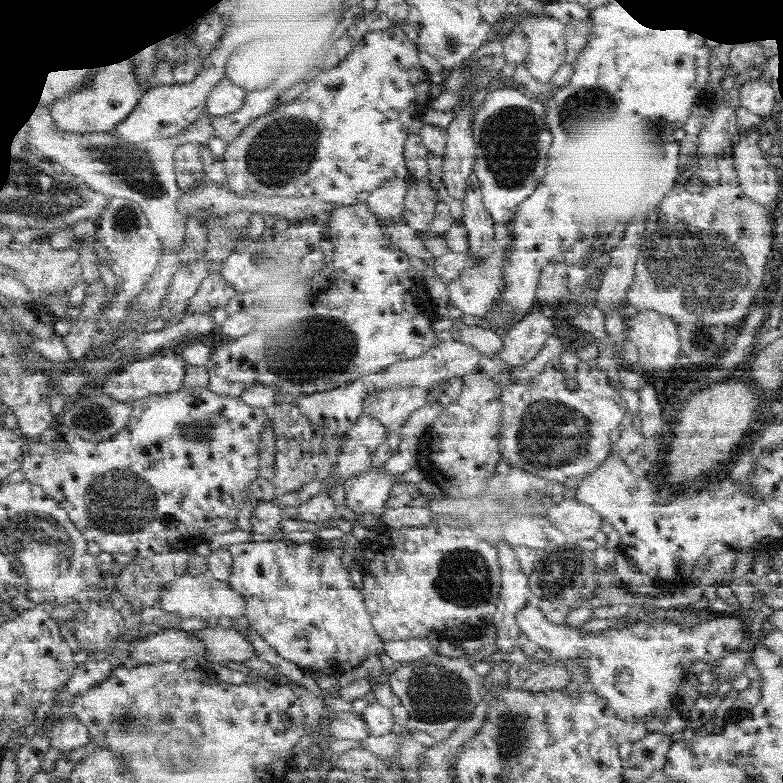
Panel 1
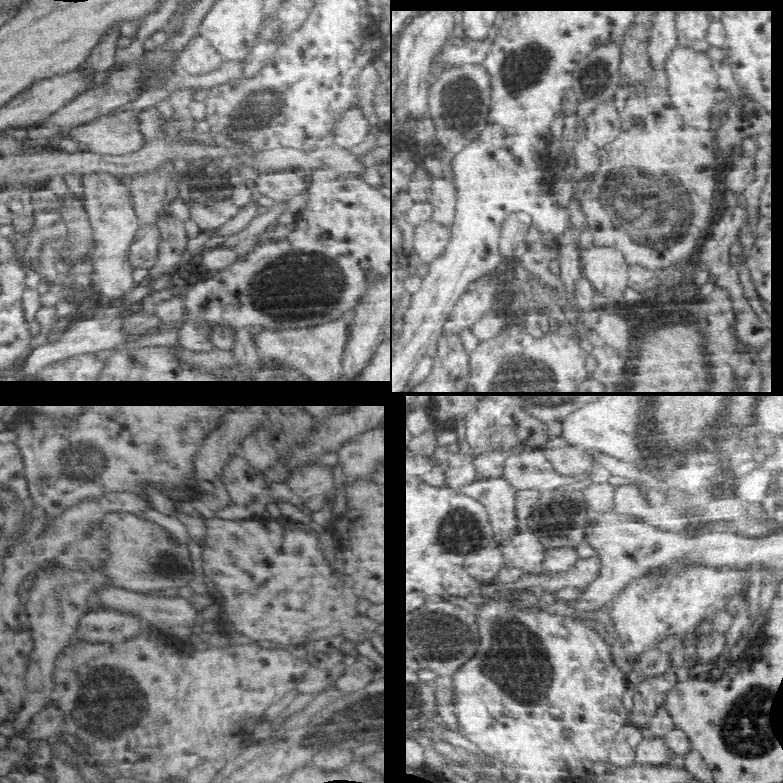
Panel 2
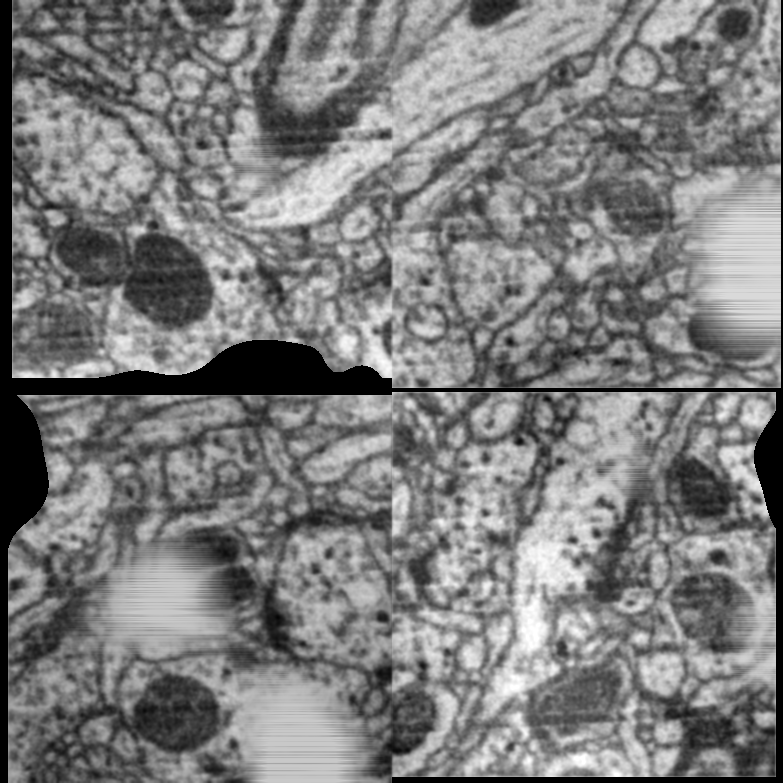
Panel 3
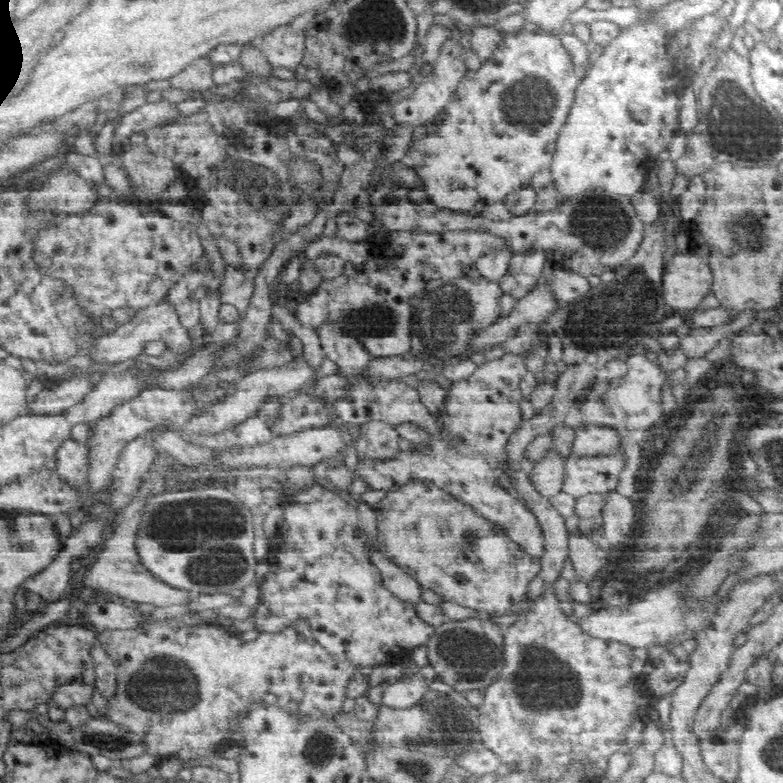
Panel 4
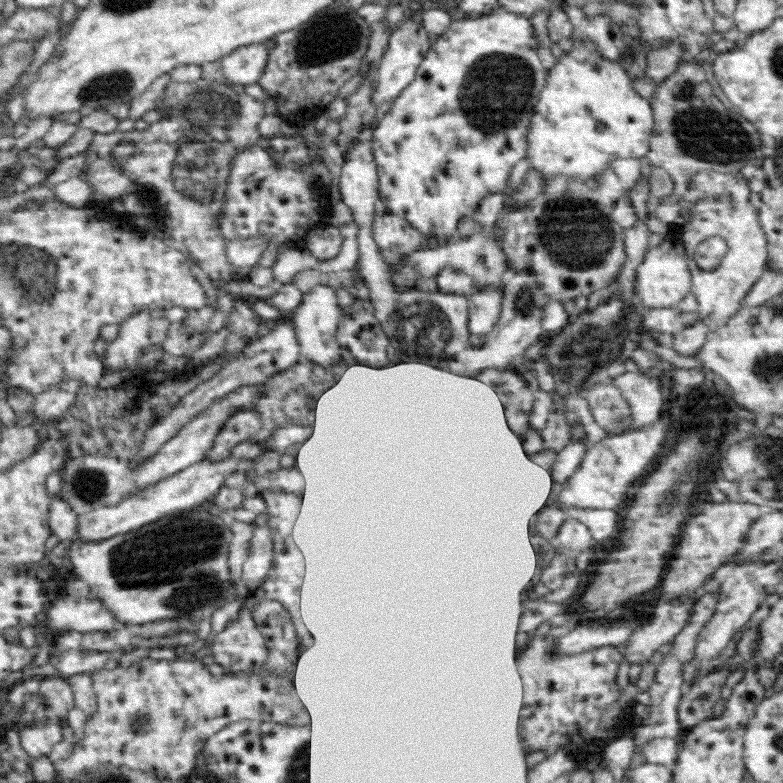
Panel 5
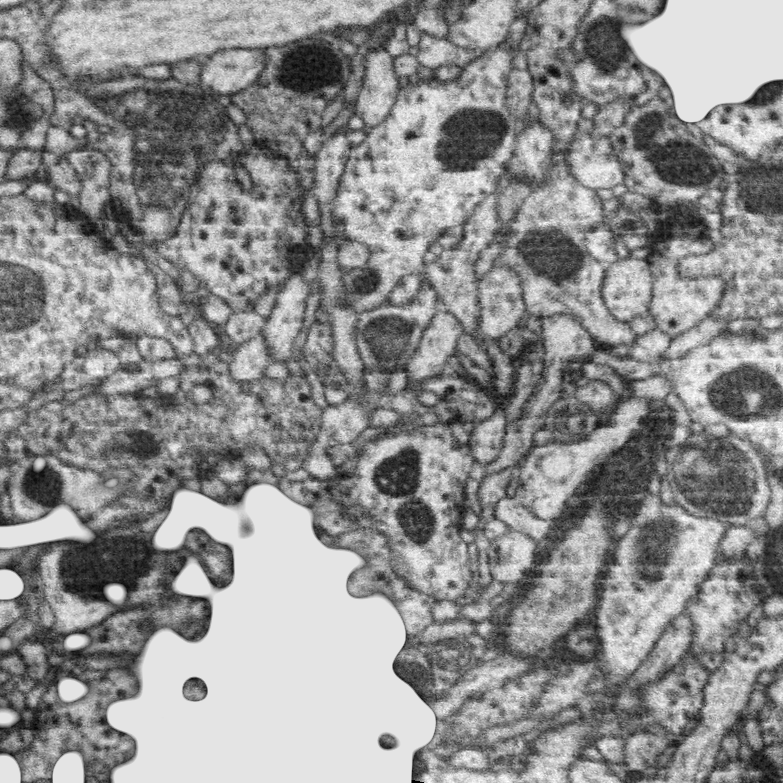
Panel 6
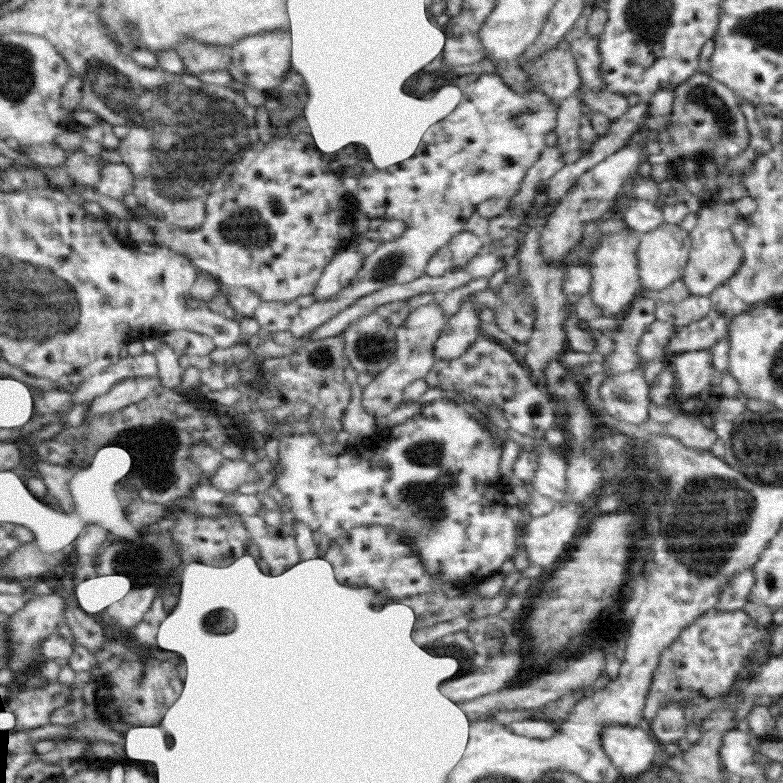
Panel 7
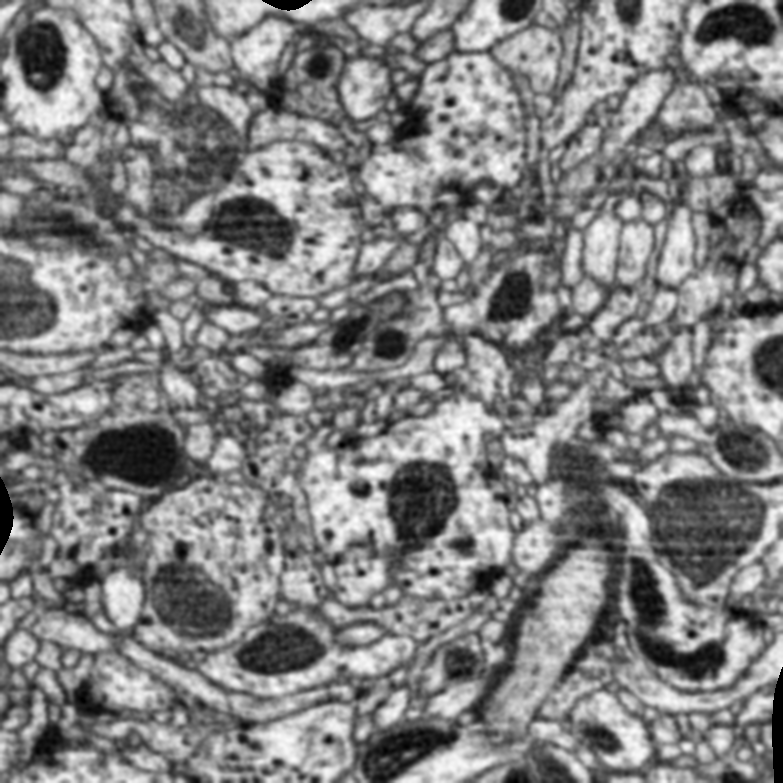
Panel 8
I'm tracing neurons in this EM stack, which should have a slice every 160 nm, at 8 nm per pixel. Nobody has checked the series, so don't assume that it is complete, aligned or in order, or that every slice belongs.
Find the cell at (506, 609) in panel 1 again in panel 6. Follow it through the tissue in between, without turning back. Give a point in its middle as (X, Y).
(566, 343)

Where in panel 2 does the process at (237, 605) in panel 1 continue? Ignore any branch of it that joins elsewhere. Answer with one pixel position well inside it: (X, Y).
(145, 557)

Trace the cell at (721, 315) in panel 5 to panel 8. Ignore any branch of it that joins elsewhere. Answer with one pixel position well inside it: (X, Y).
(678, 257)

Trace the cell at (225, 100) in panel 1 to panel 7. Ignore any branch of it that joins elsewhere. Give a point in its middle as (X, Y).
(260, 62)

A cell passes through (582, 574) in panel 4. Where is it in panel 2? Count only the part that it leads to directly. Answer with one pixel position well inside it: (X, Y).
(558, 520)

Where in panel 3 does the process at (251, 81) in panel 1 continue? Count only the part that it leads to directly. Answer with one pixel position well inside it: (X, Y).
(676, 18)

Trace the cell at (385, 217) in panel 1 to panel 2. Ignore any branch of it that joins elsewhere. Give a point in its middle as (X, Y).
(354, 129)

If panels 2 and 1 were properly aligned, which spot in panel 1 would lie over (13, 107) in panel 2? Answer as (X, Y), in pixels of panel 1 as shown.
(37, 139)

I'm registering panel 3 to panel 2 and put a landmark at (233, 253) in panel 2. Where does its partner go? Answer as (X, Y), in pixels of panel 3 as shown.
(668, 290)

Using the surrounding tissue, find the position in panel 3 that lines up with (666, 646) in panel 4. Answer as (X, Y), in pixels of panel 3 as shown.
(283, 239)

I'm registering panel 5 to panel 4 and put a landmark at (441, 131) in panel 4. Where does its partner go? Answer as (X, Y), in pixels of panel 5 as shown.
(406, 130)

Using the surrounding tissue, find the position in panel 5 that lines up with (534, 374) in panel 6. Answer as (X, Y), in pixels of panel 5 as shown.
(572, 368)

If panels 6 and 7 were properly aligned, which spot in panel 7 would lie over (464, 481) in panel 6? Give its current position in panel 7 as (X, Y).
(508, 451)

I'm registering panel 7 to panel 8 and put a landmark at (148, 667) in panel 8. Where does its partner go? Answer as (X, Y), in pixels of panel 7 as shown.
(160, 667)

